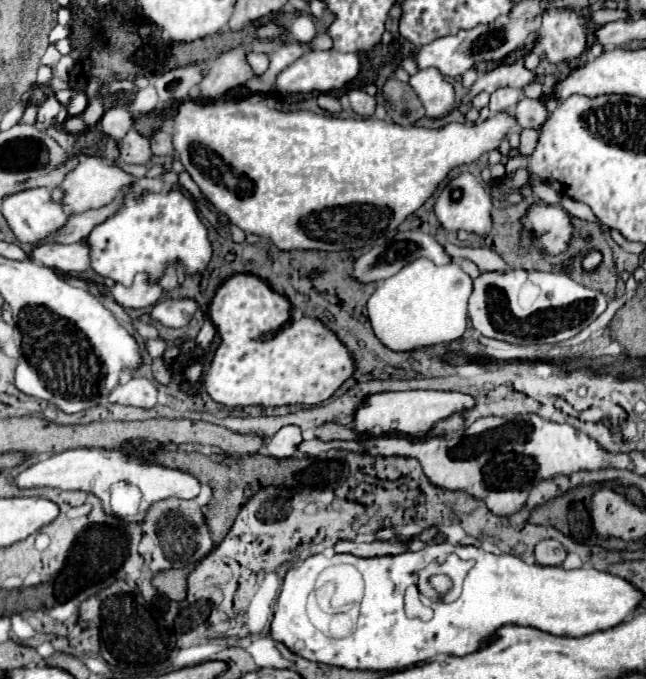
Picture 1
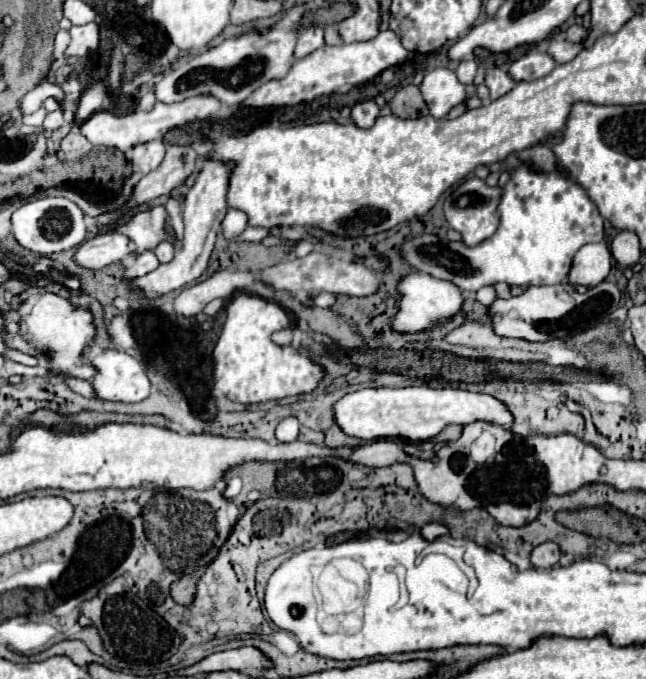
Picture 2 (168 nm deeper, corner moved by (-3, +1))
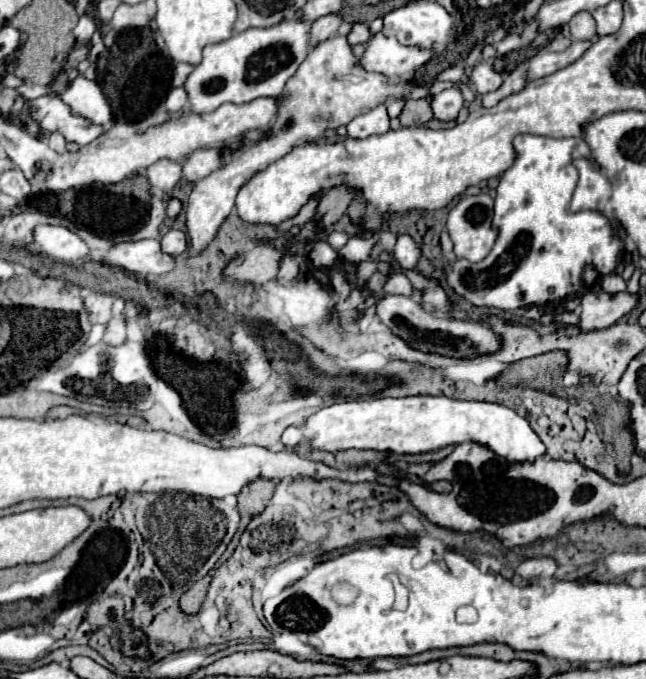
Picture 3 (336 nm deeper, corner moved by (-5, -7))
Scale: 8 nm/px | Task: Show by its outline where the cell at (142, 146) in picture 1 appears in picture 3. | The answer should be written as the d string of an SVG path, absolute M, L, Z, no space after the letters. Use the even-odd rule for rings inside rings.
M163 158L155 164L151 164L145 170L145 174L147 174L147 180L153 188L159 188L163 192L171 192L181 178L181 164Z

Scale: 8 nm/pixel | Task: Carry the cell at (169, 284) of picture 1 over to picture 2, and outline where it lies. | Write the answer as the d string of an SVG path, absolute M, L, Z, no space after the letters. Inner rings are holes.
M171 240L161 242L161 244L155 248L155 256L157 256L159 262L171 262L171 260L173 260L173 254L175 254L175 250L173 250L173 242L171 242Z

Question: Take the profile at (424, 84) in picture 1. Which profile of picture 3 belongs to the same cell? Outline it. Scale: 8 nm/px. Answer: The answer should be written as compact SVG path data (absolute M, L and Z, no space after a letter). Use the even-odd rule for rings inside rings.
M447 88L439 94L435 94L431 98L431 108L433 108L433 116L441 122L445 120L455 120L459 110L463 108L463 96L459 88Z

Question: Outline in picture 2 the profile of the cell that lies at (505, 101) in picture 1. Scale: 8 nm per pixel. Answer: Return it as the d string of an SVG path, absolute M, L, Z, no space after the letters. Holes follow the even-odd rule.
M493 66L493 68L487 68L485 72L485 84L491 90L491 100L497 100L499 96L507 94L515 86L515 80L503 68Z

